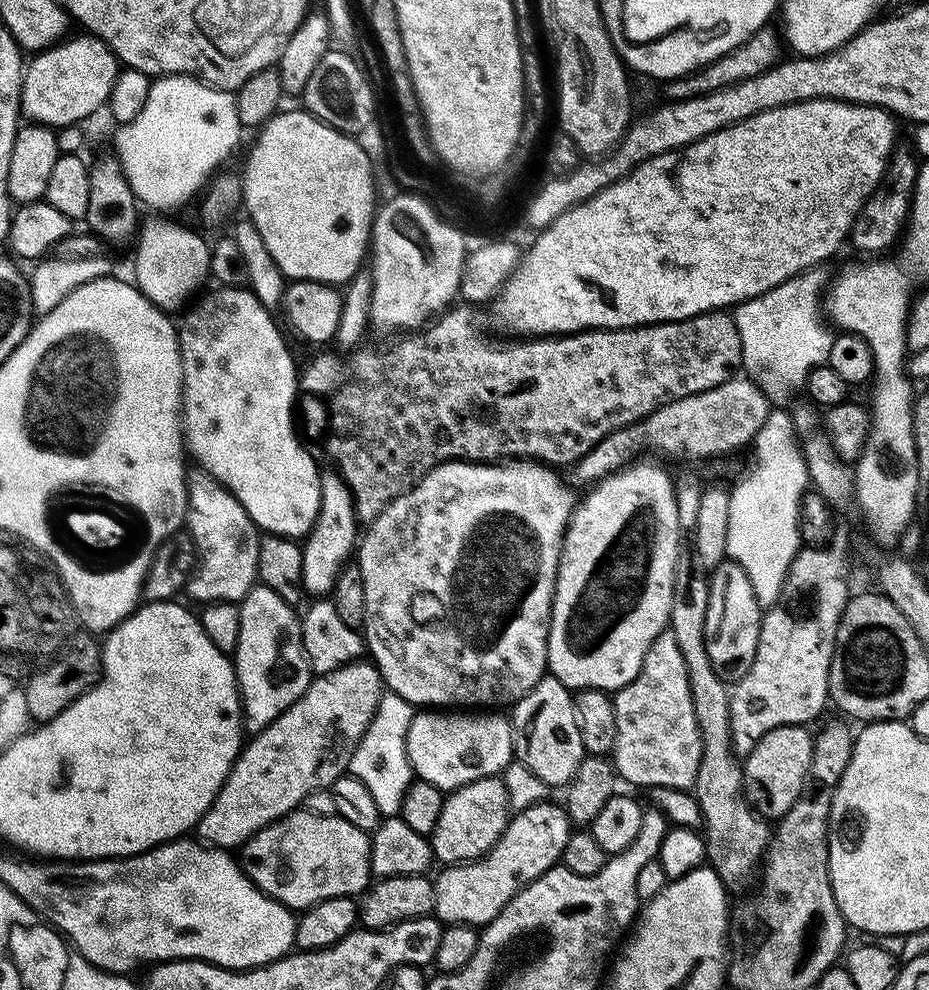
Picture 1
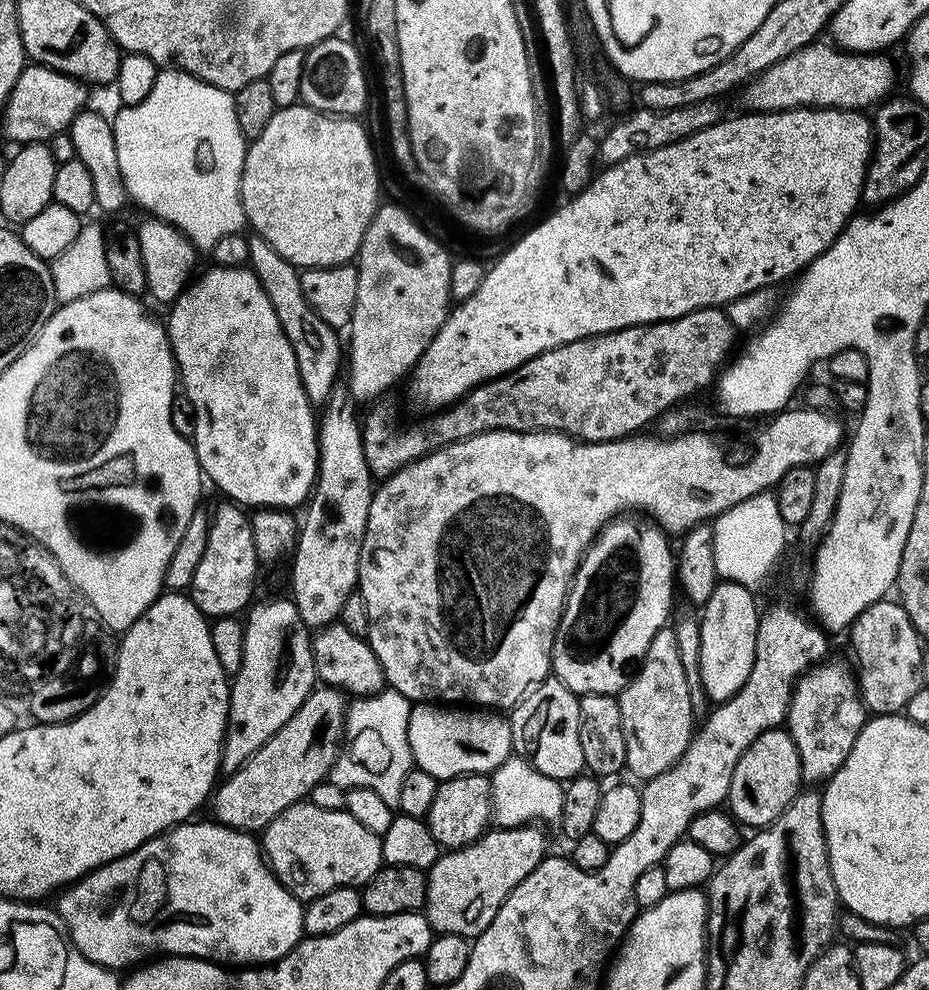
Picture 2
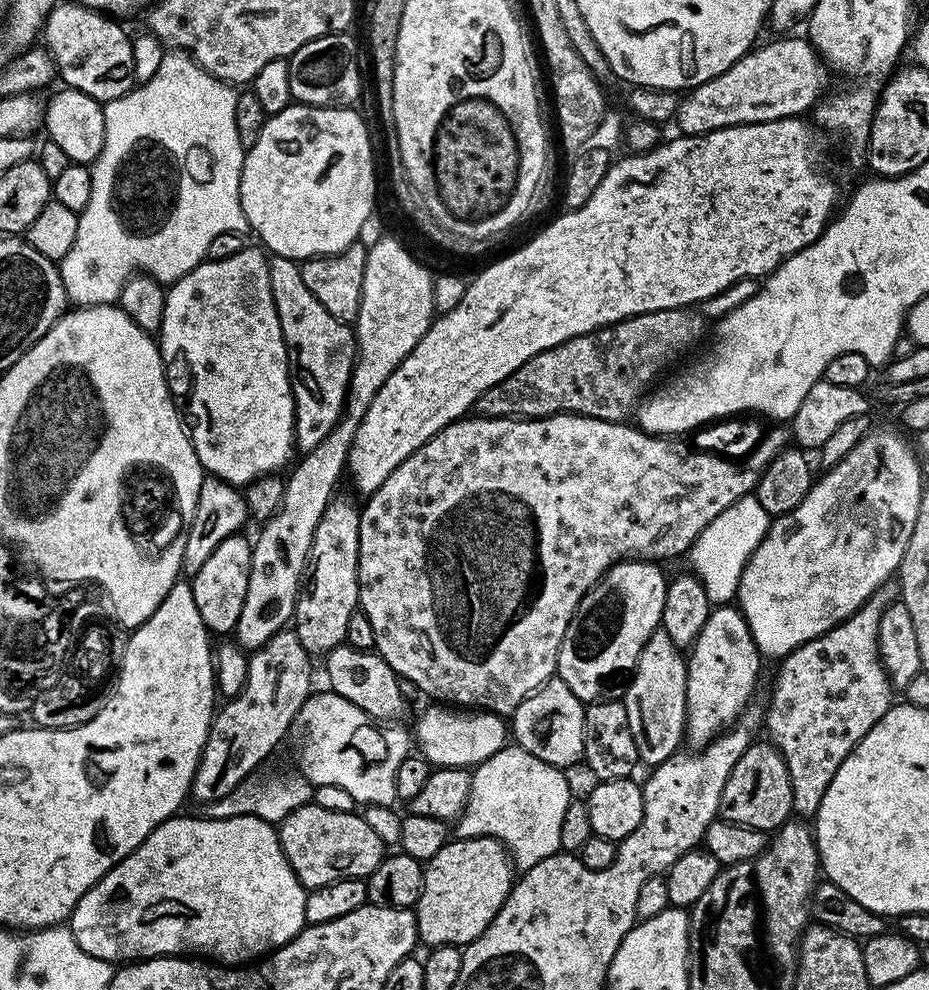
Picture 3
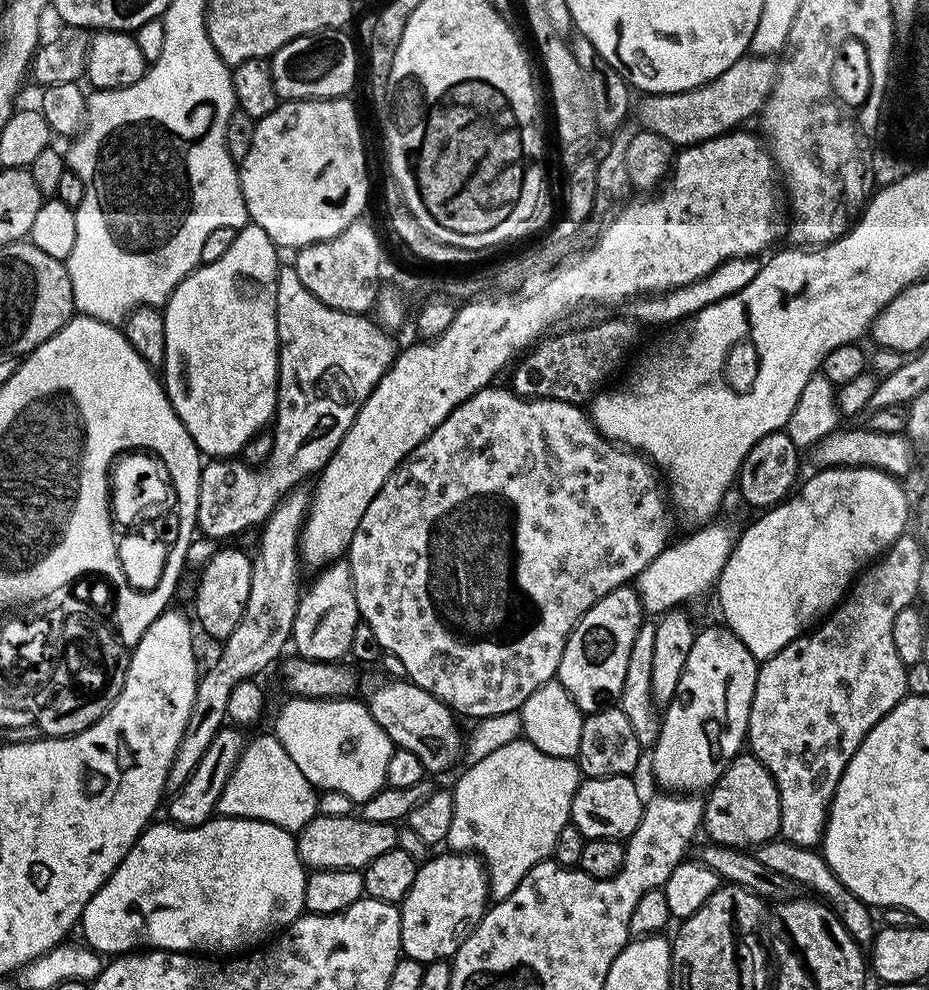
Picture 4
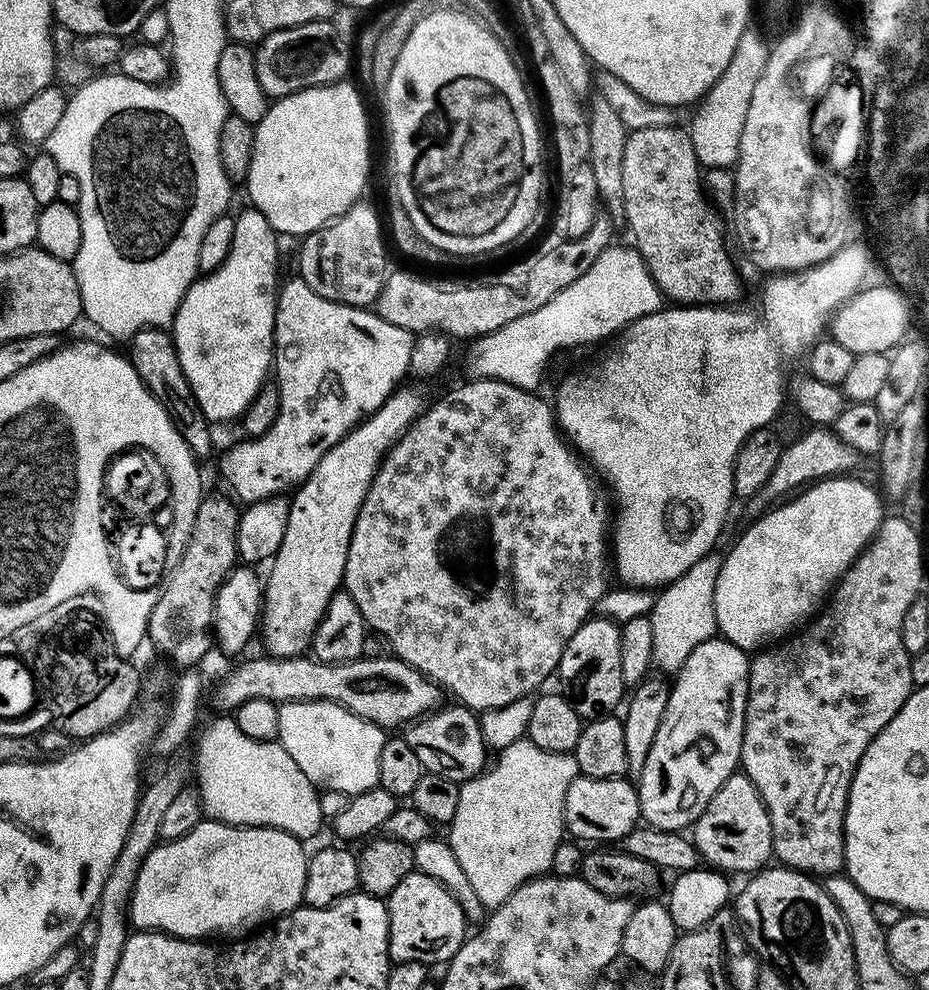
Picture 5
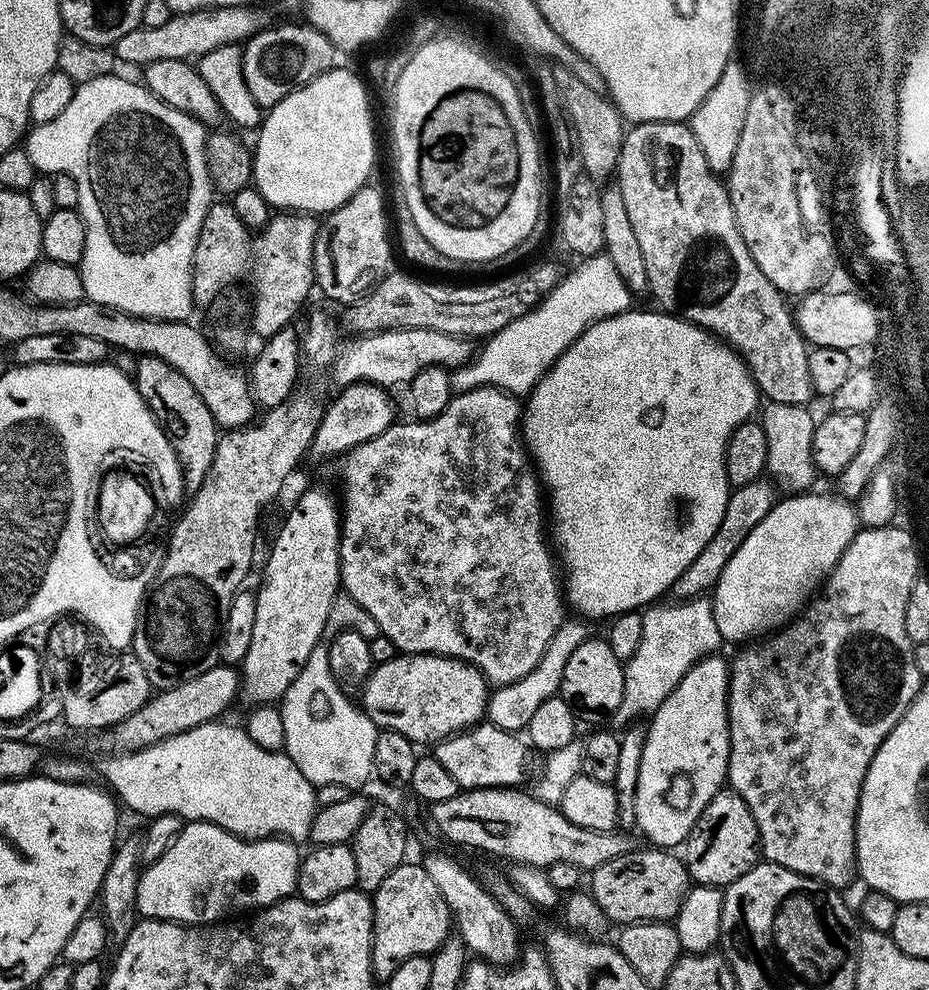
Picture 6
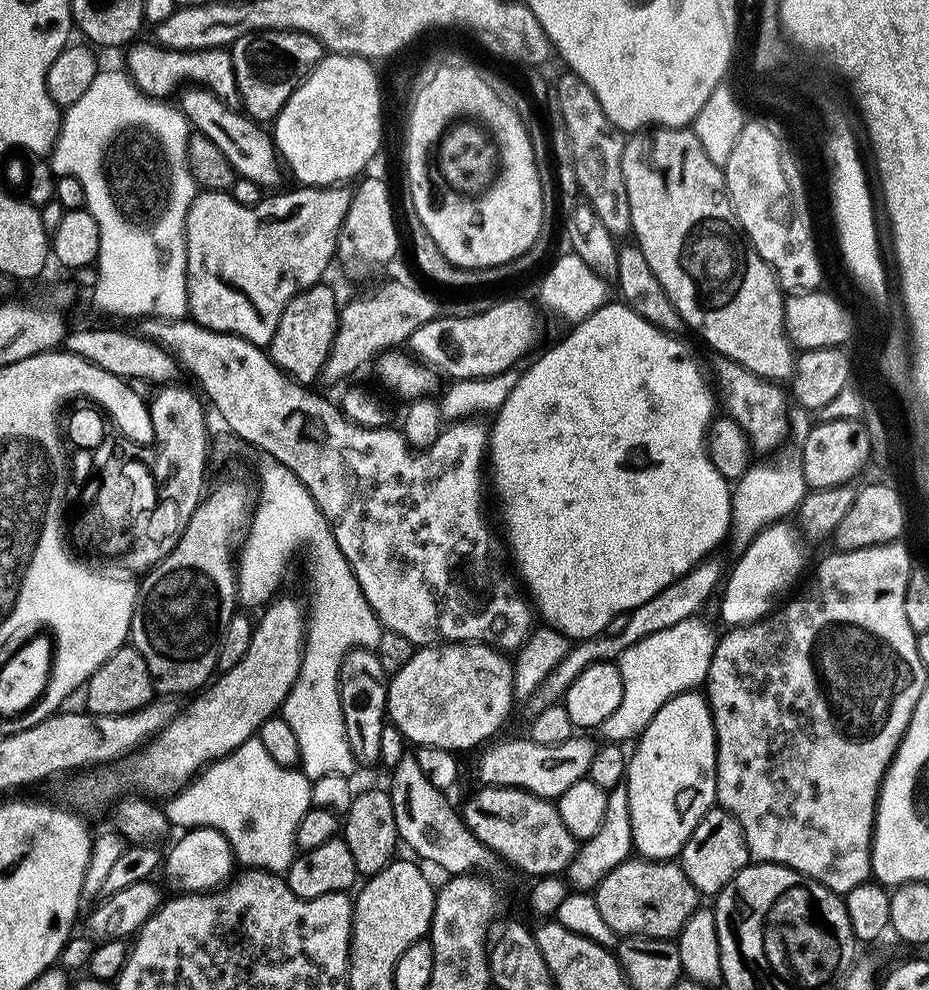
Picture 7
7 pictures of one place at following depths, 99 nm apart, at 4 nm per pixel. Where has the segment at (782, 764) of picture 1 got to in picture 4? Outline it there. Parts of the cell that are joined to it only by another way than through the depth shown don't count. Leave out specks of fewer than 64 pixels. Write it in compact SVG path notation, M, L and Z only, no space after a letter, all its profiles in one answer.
M741 754L734 757L716 783L711 785L708 794L704 800L702 828L705 833L708 831L707 839L711 843L752 850L757 844L764 844L780 836L778 786L770 770L766 770L766 766L762 766L756 756Z

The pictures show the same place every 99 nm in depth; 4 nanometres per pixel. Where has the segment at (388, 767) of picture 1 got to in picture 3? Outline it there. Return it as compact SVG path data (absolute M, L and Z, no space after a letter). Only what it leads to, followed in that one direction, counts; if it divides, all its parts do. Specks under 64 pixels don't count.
M323 690L317 694L312 694L305 701L304 705L301 706L300 712L296 716L294 723L294 736L299 741L300 746L300 768L298 767L299 775L307 778L308 783L315 786L321 784L322 786L339 786L340 789L348 791L353 798L356 799L357 805L367 806L374 804L383 805L395 805L397 803L396 791L394 790L394 774L398 774L398 766L402 766L402 758L406 758L410 755L410 748L408 748L408 740L410 744L410 736L403 732L402 729L396 728L400 726L388 726L385 732L379 732L377 725L365 714L362 710L358 710L358 706L354 706L354 702L346 702L346 698L339 696L337 692L331 690Z

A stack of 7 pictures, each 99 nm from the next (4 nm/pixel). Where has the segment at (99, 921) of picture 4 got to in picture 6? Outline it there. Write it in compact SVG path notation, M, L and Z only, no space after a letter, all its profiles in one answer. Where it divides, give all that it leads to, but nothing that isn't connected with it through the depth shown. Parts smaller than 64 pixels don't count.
M193 820L185 823L184 828L176 836L176 840L170 846L170 850L166 850L166 854L162 854L162 858L158 858L152 864L147 865L140 873L140 881L138 882L138 890L136 891L136 910L143 919L146 920L173 920L176 924L214 924L223 921L231 912L240 912L236 914L244 914L249 910L259 910L268 908L271 904L276 904L280 900L287 900L296 892L296 883L298 882L298 874L300 873L300 862L302 852L299 852L297 845L293 841L283 838L269 838L266 840L243 840L240 836L228 832L225 828L219 828L216 824L211 824L205 820Z

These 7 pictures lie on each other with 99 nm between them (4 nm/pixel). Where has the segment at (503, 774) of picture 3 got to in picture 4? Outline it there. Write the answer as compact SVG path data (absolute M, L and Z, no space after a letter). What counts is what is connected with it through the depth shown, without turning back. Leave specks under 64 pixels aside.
M523 738L508 742L463 772L452 786L454 815L445 845L453 853L480 857L488 873L489 897L493 901L504 900L530 869L551 857L559 831L571 821L573 796L582 773L575 759L544 754Z

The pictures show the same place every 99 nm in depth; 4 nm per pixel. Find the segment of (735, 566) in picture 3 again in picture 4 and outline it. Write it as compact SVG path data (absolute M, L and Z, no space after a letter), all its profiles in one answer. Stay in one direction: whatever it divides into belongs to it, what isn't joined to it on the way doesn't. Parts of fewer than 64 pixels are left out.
M709 522L699 527L694 536L688 537L682 544L669 543L646 570L634 581L636 592L640 595L640 604L645 613L663 614L677 607L676 600L690 600L703 592L710 593L726 566L732 552L734 533L724 524Z

